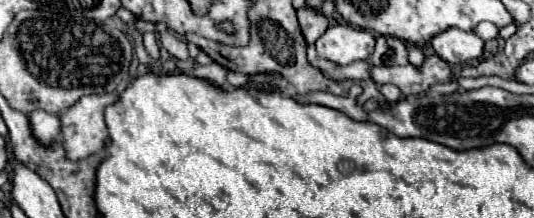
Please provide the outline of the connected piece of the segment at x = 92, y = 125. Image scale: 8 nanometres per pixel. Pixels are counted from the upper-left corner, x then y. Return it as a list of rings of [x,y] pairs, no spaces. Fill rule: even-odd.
[[[117,93],[81,97],[73,109],[67,109],[61,117],[61,141],[71,161],[85,159],[93,153],[101,153],[109,147],[109,131],[103,121],[107,105],[119,101]]]

